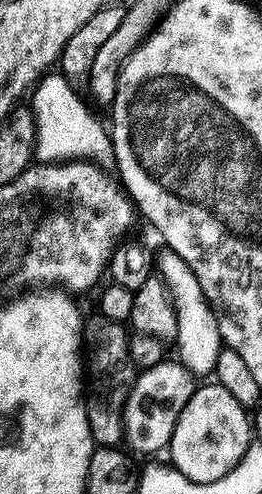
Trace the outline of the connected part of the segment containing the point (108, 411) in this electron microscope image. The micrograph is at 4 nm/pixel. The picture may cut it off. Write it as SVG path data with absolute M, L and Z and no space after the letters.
M100 313L83 323L83 367L87 372L87 390L83 395L89 432L97 447L117 447L125 439L125 409L129 393L138 377L129 356L129 337L125 323L105 319Z

